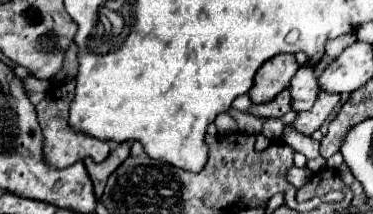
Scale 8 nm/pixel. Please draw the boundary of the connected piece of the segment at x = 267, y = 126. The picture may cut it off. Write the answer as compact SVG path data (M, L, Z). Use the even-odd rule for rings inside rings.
M290 110L286 115L281 118L270 118L264 123L262 133L270 140L279 139L282 135L284 124L292 123L296 119L298 113Z

